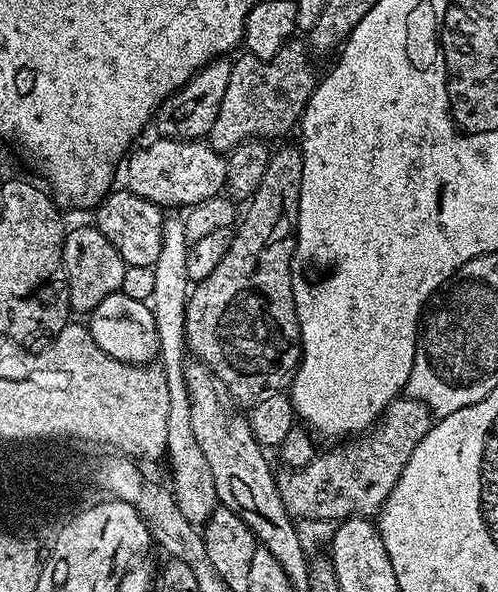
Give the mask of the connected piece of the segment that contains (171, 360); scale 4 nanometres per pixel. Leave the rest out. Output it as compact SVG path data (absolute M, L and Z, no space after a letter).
M167 215L163 222L162 252L154 267L154 292L150 299L154 316L158 358L161 370L166 376L166 388L170 388L170 420L168 421L168 440L166 455L172 465L172 482L170 489L177 500L178 508L186 520L203 524L217 508L214 476L210 473L210 464L194 440L194 428L190 424L190 400L188 399L188 381L184 378L186 369L185 310L188 307L190 293L190 275L188 273L188 256L190 246L185 236L185 222L181 215Z

